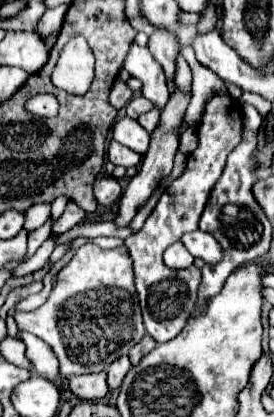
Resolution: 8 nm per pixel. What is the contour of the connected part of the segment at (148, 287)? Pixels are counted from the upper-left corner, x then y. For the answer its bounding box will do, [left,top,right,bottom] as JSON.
[125,94,243,344]

